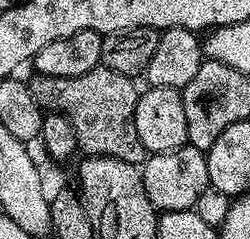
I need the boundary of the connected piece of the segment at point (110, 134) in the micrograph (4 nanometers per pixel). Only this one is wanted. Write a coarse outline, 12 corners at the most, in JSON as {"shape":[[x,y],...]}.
{"shape":[[98,65],[40,76],[85,155],[143,163],[133,79]]}

